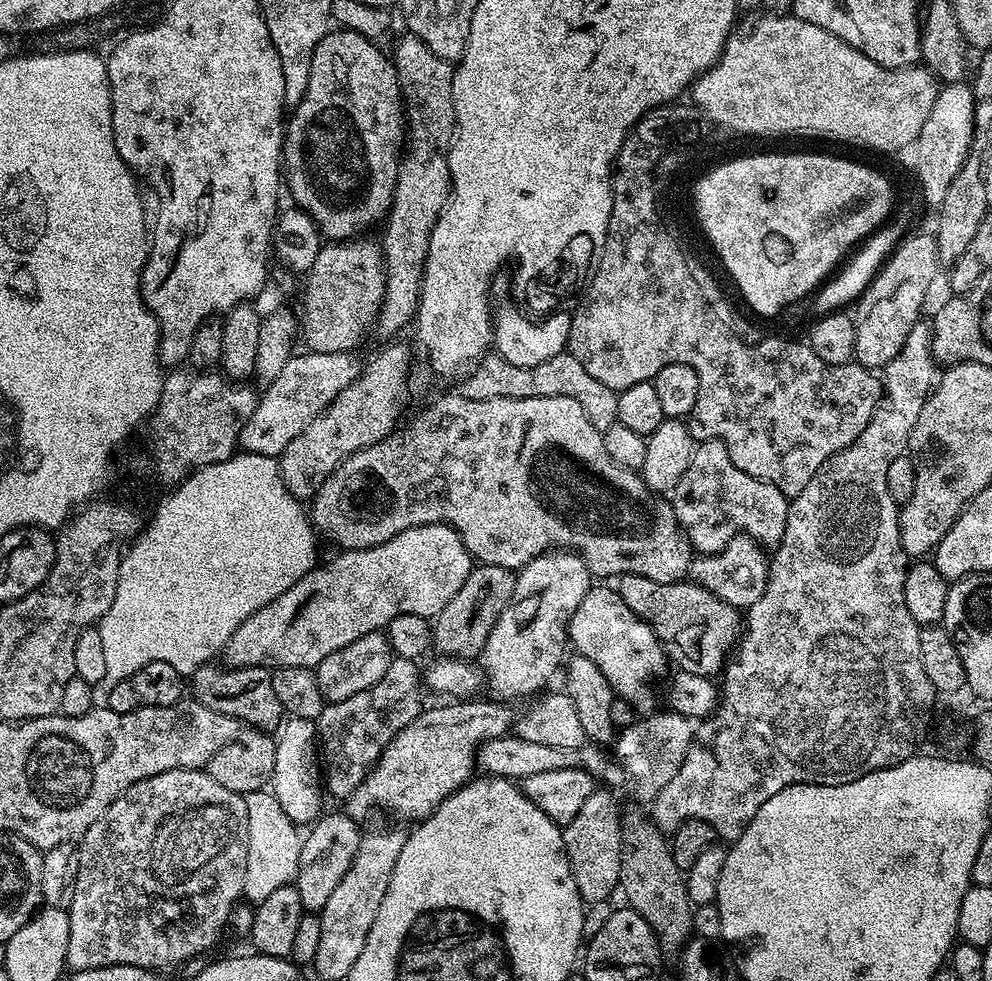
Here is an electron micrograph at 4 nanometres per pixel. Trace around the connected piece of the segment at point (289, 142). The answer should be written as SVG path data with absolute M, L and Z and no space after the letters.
M337 27L330 30L318 42L314 50L314 58L310 66L310 82L306 82L306 94L302 94L300 101L291 109L290 115L286 120L284 129L284 155L282 157L282 180L288 184L288 192L292 195L291 203L295 207L301 208L303 212L308 212L310 218L318 226L321 237L328 242L351 242L357 238L363 237L364 232L371 224L379 225L387 217L389 208L392 207L392 195L394 186L398 178L400 161L402 159L402 149L406 143L406 117L404 115L404 100L400 97L400 87L396 71L392 65L391 59L379 48L379 43L360 33L352 32L348 28Z

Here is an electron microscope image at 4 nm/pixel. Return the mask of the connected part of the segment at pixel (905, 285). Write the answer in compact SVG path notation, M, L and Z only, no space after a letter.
M911 233L889 256L880 274L857 300L854 310L855 361L864 368L887 367L905 345L910 330L921 319L920 312L940 266L935 235Z

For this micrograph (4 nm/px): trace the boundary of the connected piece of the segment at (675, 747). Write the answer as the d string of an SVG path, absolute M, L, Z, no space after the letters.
M671 710L663 711L656 712L645 720L637 719L635 723L619 729L614 740L620 768L624 771L633 794L645 802L655 800L659 792L670 783L670 778L678 774L684 755L694 743L693 721Z

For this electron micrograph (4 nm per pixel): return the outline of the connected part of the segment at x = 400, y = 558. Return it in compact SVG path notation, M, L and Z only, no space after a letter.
M423 524L422 526L414 526L413 528L407 528L402 530L402 534L398 534L394 538L390 538L386 542L381 544L376 544L372 548L354 548L351 550L344 550L339 553L341 556L336 556L333 558L329 564L321 563L312 569L311 572L306 573L302 578L298 578L298 582L294 582L294 586L290 586L290 590L286 590L286 594L278 594L278 598L274 602L270 602L266 606L262 606L262 610L258 610L254 614L250 614L250 618L246 618L246 622L242 622L242 626L238 626L238 630L234 630L234 634L230 638L230 642L225 646L222 653L223 659L228 659L227 662L231 667L234 668L266 668L269 670L275 670L278 668L285 668L286 666L302 666L303 668L310 668L315 670L316 667L322 662L322 658L327 658L328 655L334 654L334 650L342 650L342 646L350 646L350 642L354 642L357 638L362 638L362 634L370 634L371 632L379 632L381 630L387 629L388 624L394 619L398 618L398 614L418 614L419 616L426 616L429 618L434 618L442 610L442 606L446 606L446 602L450 602L450 598L454 598L454 594L458 594L458 590L462 590L462 582L466 582L466 578L472 572L474 567L474 561L472 558L472 553L469 552L467 546L462 542L462 538L456 533L455 528L451 528L448 524Z

